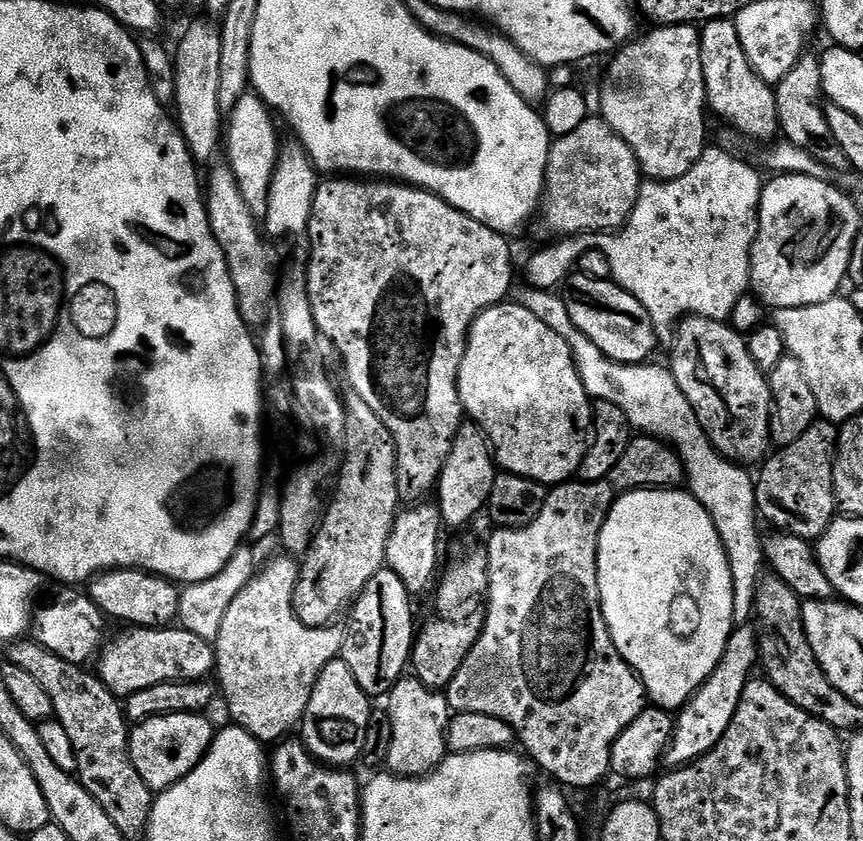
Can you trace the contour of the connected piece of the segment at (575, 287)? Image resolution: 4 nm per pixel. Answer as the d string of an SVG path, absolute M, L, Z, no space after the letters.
M576 274L571 280L572 289L566 295L570 318L574 326L578 326L578 330L582 330L598 350L602 350L602 354L619 364L643 364L653 359L652 351L658 347L656 331L646 306L642 306L634 294L611 278L599 280Z

